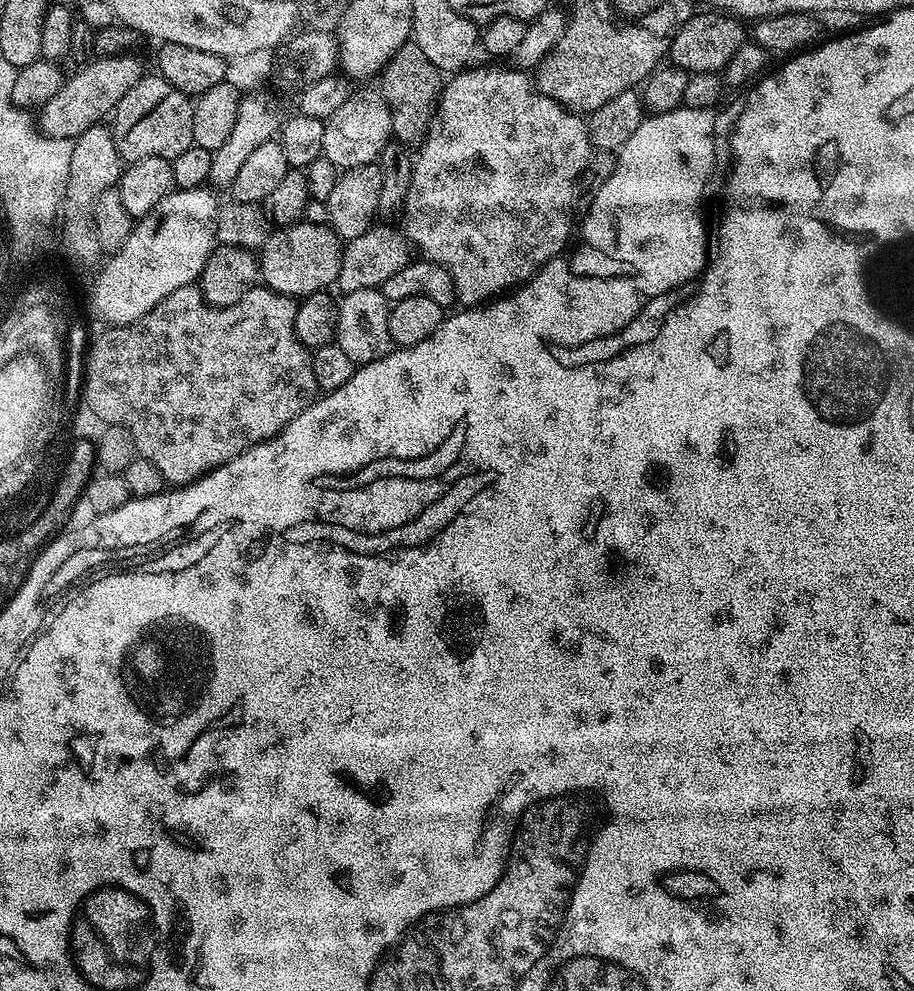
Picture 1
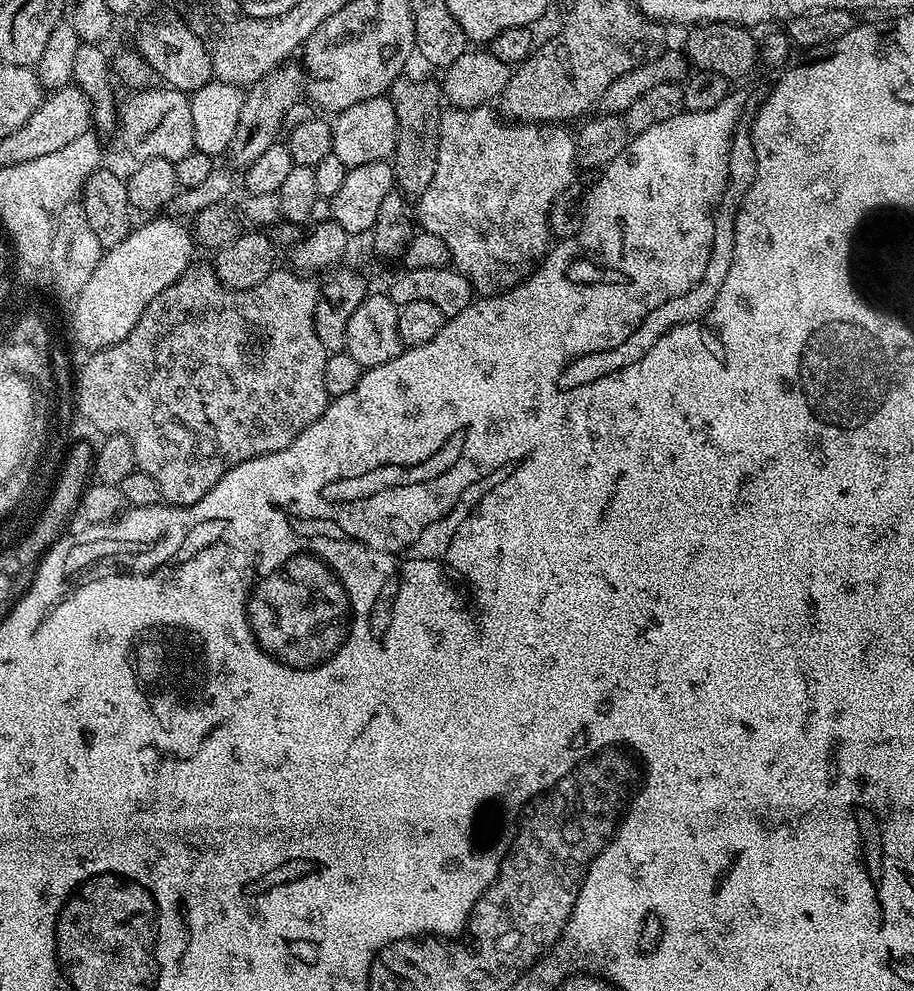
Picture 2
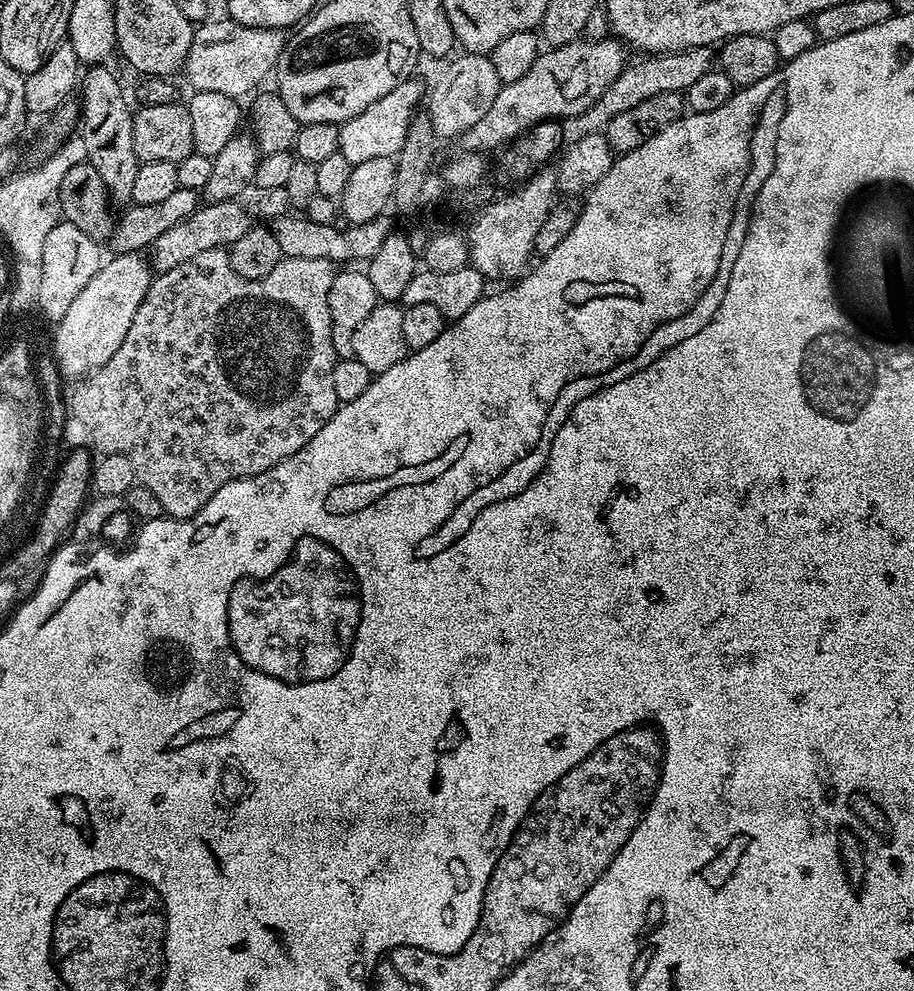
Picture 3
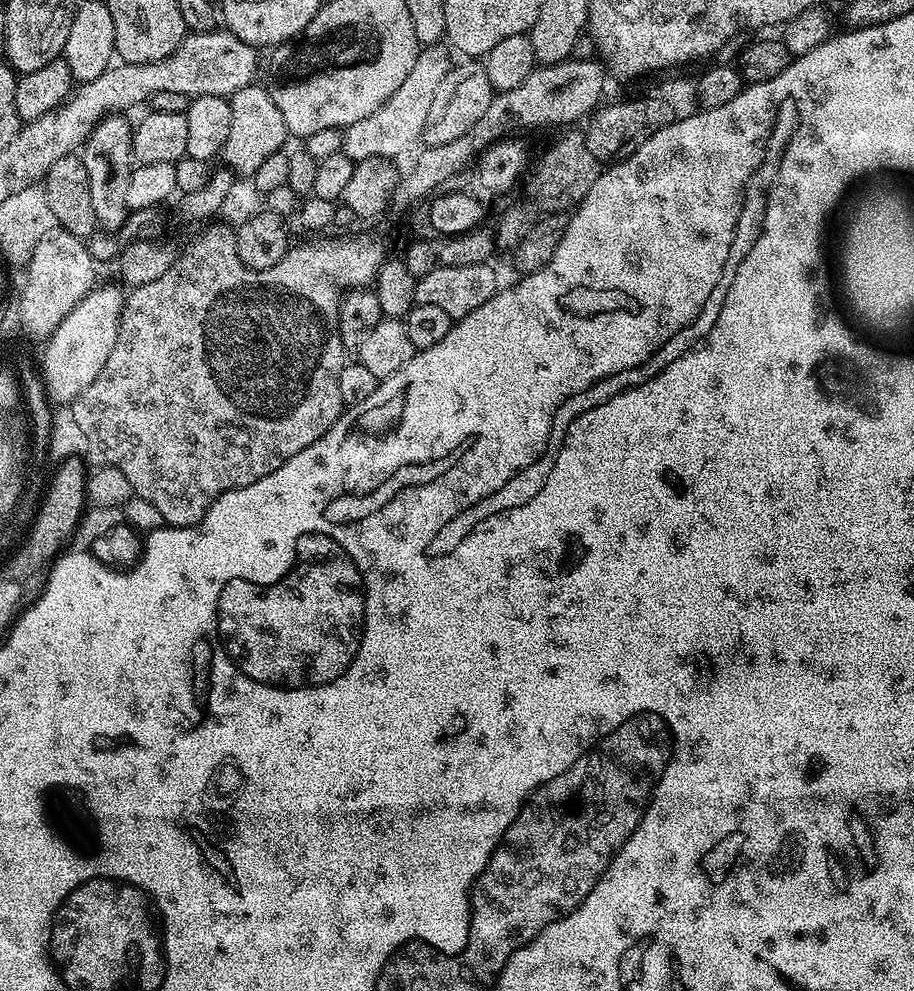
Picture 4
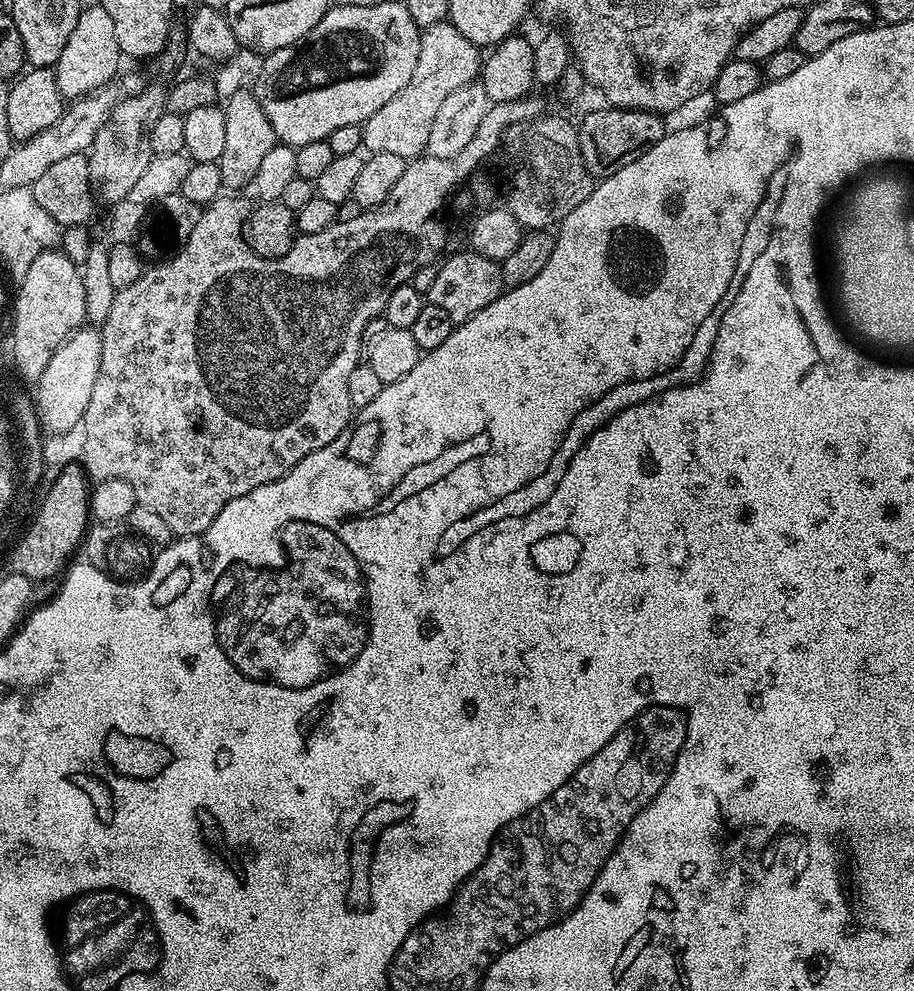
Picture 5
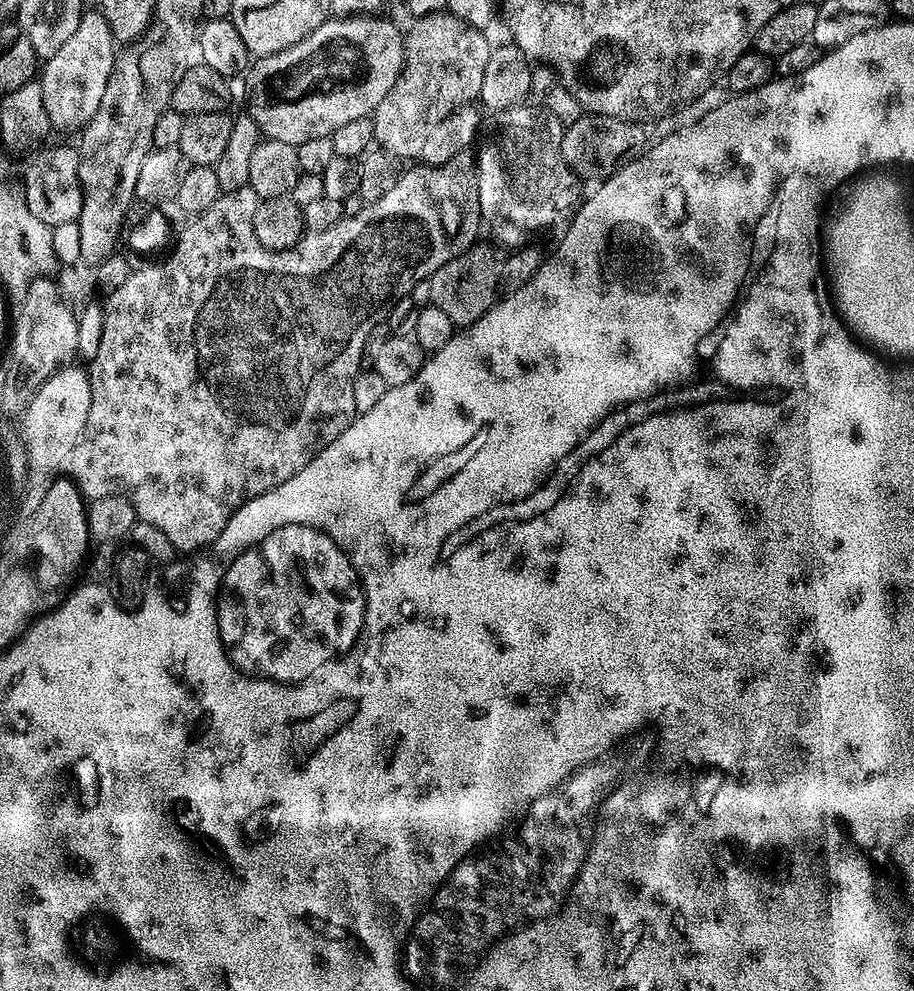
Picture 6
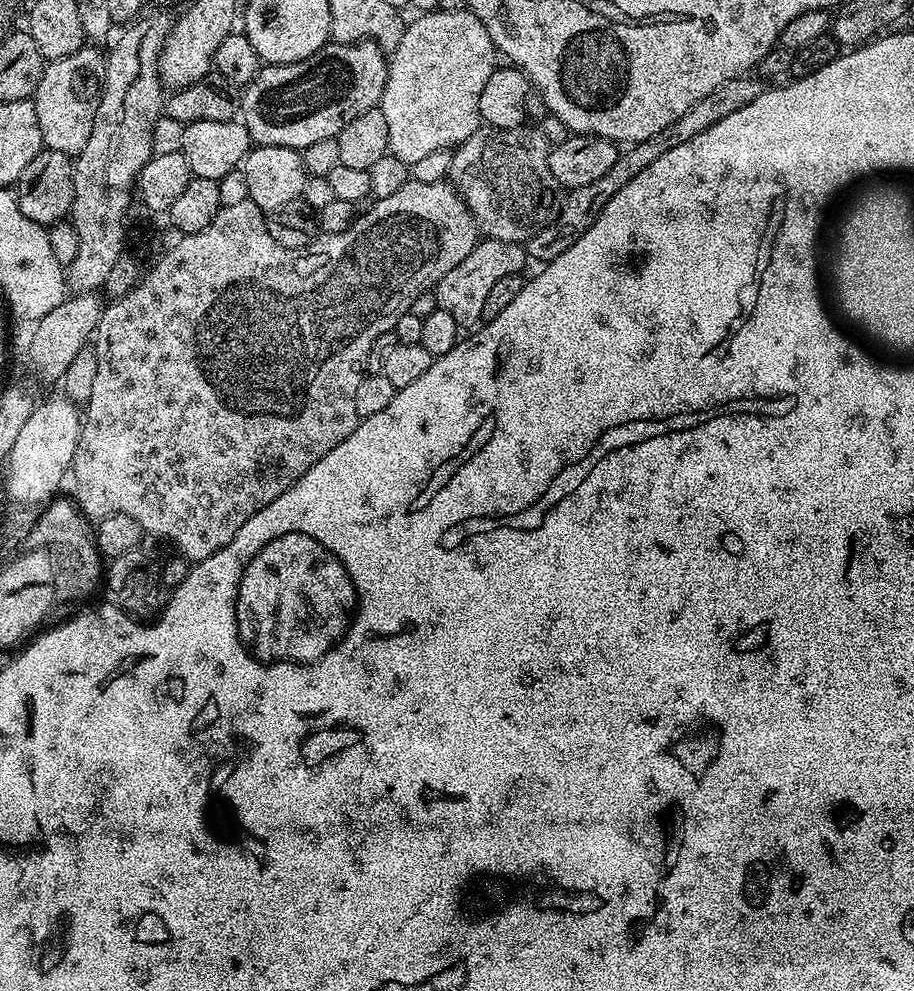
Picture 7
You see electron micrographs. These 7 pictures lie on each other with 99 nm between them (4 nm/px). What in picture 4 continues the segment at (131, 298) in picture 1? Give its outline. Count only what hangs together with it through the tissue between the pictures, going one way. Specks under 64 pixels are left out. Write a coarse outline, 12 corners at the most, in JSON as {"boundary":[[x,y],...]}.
{"boundary":[[93,287],[39,362],[63,406],[114,350],[125,293]]}

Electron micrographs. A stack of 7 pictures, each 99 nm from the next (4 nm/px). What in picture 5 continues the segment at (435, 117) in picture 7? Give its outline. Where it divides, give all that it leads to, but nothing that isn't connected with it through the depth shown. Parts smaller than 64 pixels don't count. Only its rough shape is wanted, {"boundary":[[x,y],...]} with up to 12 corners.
{"boundary":[[450,22],[420,33],[410,82],[364,121],[369,153],[411,161],[482,52]]}

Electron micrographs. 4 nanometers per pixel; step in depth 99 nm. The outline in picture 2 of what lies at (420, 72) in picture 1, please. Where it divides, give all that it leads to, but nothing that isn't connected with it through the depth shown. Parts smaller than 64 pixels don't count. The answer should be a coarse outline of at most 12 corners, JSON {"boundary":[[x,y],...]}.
{"boundary":[[401,78],[390,99],[395,187],[426,194],[438,170],[441,85]]}

